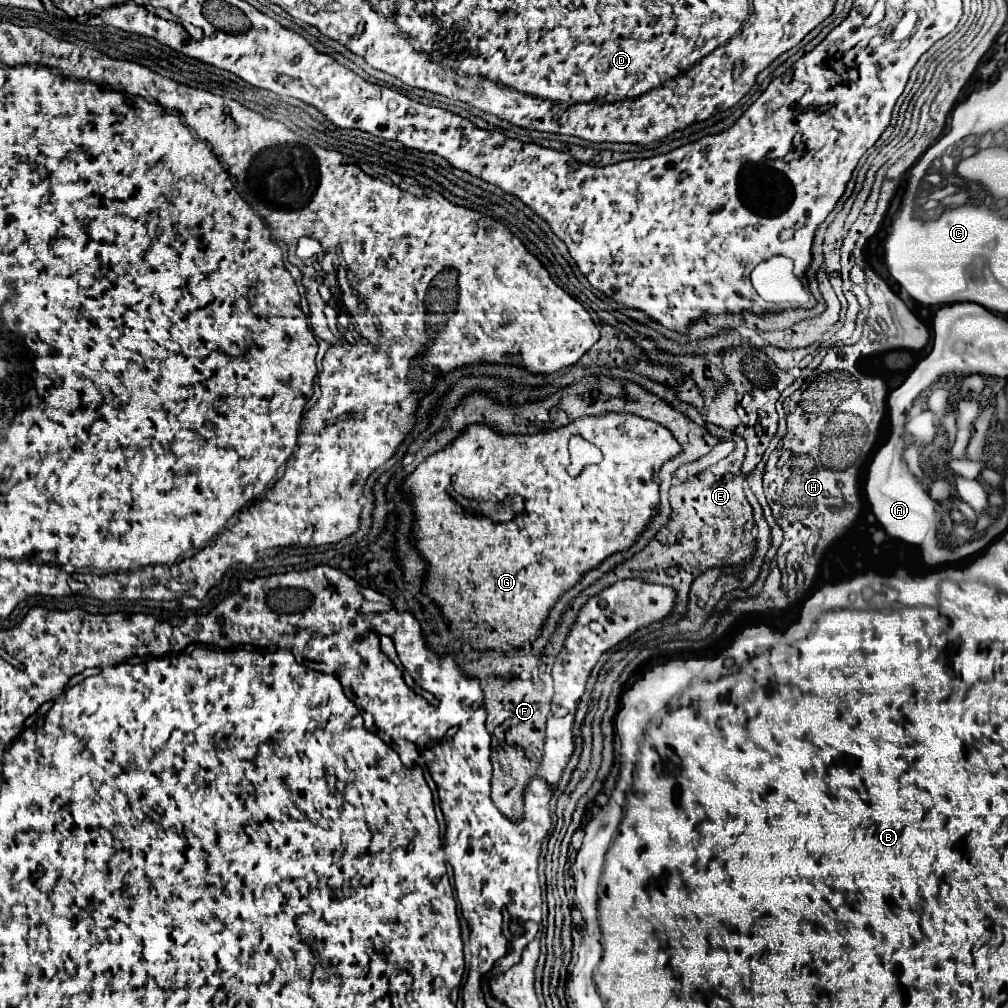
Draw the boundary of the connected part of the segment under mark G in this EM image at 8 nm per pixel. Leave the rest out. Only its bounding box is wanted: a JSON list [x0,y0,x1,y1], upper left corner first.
[402,412,682,652]

